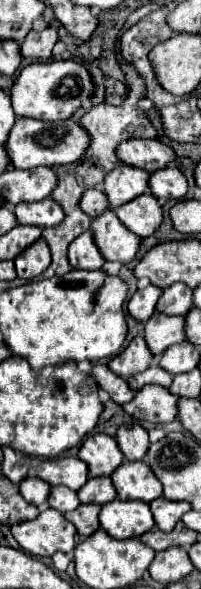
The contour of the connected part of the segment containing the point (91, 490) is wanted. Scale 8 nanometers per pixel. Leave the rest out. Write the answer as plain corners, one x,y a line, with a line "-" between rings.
90,478
80,490
78,498
82,504
106,504
116,500
116,490
110,478

